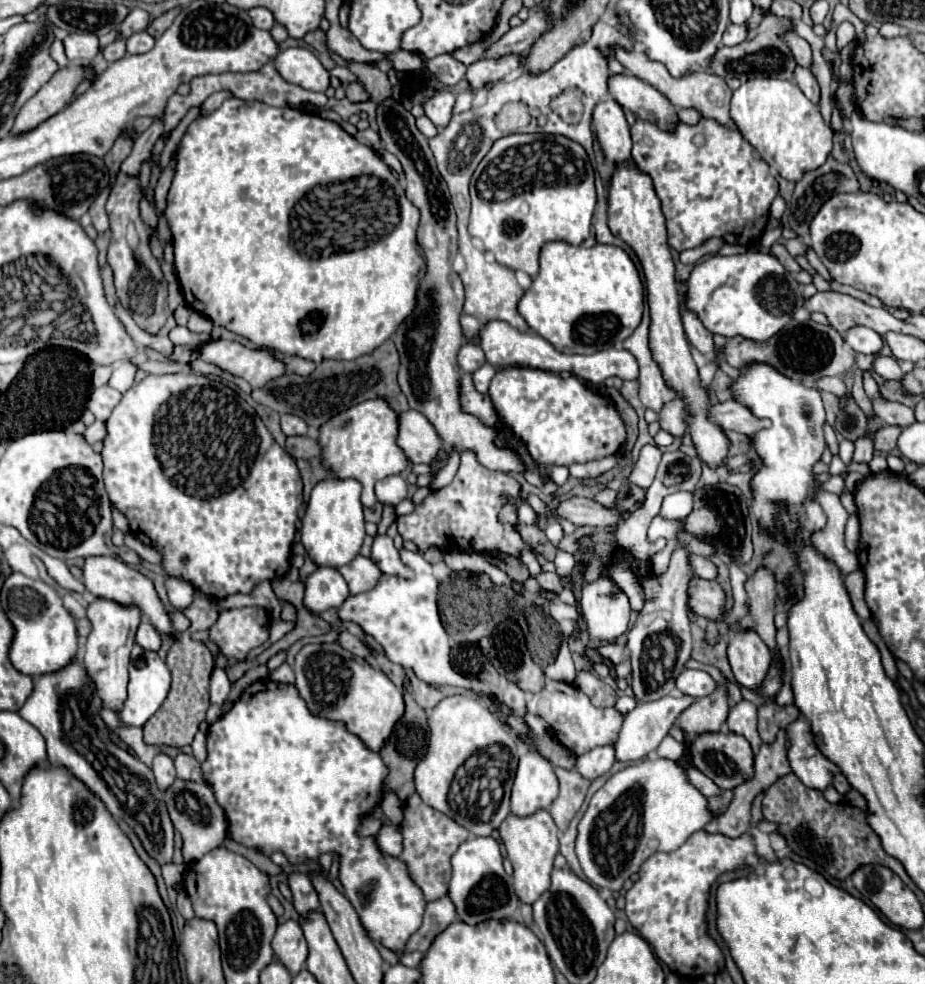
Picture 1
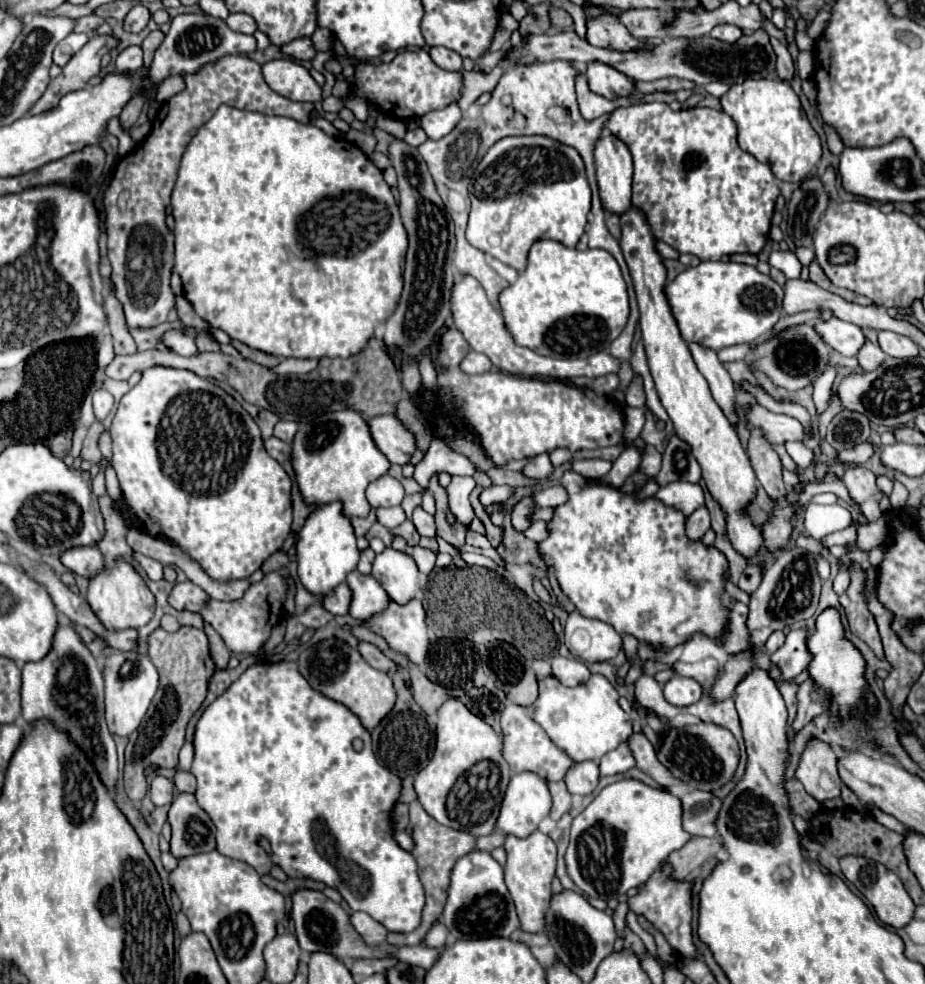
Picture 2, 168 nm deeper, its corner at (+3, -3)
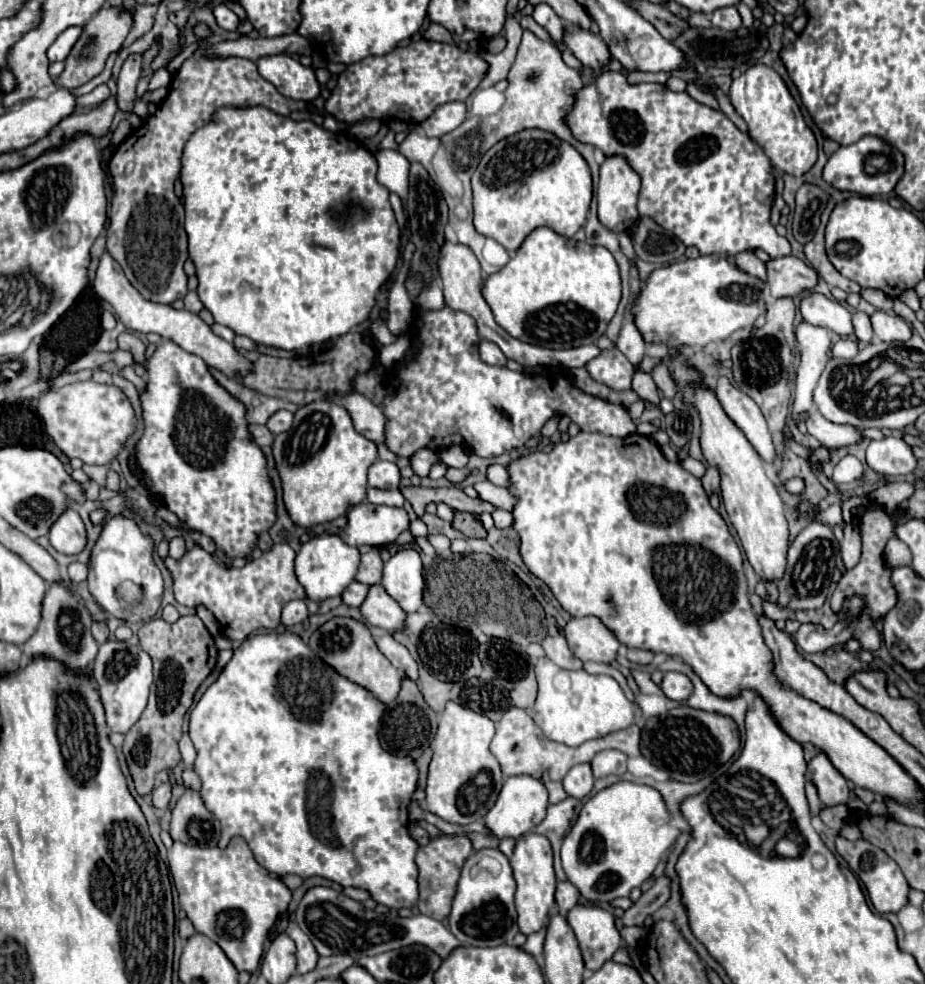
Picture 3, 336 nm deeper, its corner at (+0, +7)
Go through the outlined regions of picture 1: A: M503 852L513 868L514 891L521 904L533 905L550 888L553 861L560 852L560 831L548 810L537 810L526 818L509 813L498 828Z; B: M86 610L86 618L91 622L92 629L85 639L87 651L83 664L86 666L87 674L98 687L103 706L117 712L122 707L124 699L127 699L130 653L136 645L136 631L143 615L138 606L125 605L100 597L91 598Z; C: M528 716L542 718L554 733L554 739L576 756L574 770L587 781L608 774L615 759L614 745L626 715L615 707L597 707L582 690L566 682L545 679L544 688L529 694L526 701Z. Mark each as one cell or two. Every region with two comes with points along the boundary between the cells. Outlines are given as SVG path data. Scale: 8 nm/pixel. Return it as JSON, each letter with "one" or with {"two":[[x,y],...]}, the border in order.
{"A":"one","B":"one","C":{"two":[[613,747],[610,745],[597,746],[576,757]]}}

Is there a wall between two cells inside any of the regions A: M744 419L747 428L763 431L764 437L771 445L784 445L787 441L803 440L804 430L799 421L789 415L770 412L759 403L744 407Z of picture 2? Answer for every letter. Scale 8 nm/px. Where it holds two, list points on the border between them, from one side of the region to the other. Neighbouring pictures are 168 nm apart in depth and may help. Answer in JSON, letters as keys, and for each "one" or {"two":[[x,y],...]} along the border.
{"A":"one"}

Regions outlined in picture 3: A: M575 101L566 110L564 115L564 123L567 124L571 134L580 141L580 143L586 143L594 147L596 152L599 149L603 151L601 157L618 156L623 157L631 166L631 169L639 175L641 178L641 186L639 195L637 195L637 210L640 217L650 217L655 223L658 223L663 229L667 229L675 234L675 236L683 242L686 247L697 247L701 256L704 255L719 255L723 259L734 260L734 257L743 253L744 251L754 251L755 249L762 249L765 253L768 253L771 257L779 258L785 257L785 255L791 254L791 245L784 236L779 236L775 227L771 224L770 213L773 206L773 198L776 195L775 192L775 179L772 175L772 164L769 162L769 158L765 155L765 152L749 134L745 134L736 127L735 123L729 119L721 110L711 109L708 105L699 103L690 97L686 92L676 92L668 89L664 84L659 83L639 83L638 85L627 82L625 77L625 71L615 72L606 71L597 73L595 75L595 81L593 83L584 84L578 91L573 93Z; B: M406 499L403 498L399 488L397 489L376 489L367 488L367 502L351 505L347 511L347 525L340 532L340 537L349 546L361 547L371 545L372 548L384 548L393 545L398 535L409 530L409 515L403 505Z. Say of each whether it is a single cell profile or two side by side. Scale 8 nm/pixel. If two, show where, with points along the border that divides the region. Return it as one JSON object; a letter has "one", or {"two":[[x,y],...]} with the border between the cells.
{"A":"one","B":{"two":[[367,502],[385,504],[402,507]]}}

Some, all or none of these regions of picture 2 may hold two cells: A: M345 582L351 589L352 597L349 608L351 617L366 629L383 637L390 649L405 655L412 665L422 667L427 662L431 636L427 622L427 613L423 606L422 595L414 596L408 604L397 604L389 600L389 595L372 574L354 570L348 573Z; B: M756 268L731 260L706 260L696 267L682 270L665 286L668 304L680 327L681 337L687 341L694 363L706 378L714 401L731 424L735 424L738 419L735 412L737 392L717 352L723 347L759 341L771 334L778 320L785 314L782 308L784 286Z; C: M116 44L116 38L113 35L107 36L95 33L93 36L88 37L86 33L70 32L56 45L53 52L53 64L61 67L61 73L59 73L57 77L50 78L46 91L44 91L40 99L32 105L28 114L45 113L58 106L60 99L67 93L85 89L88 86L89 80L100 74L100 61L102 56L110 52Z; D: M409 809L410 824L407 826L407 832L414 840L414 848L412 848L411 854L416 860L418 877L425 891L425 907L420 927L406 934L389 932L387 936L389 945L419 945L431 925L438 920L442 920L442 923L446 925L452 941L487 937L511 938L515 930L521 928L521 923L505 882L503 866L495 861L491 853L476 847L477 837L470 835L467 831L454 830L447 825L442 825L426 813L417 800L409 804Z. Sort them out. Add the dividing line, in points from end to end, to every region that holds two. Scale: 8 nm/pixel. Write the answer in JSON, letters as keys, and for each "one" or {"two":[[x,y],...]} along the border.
{"A":{"two":[[389,600],[382,611],[372,614],[360,623]]},"B":{"two":[[688,343],[694,341],[708,346],[716,352]]},"C":{"two":[[91,37],[76,52],[63,67]]},"D":{"two":[[476,848],[460,856],[451,868],[446,899],[440,915],[441,919]]}}

